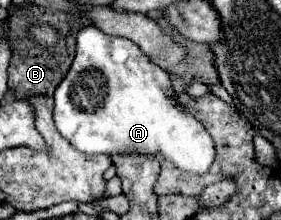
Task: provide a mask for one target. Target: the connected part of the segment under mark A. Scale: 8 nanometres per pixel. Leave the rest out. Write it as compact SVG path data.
M94 27L80 29L76 35L76 57L68 75L54 91L54 121L62 137L66 137L78 151L86 155L144 155L152 159L170 161L184 173L208 173L216 149L214 139L198 117L186 113L178 95L172 89L172 79L158 65L154 65L136 43L124 37L100 33Z

